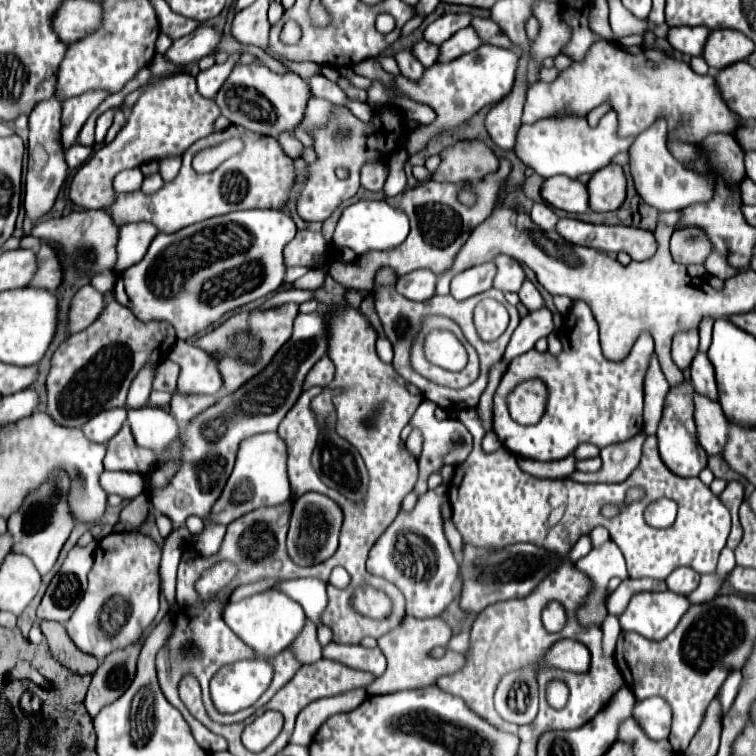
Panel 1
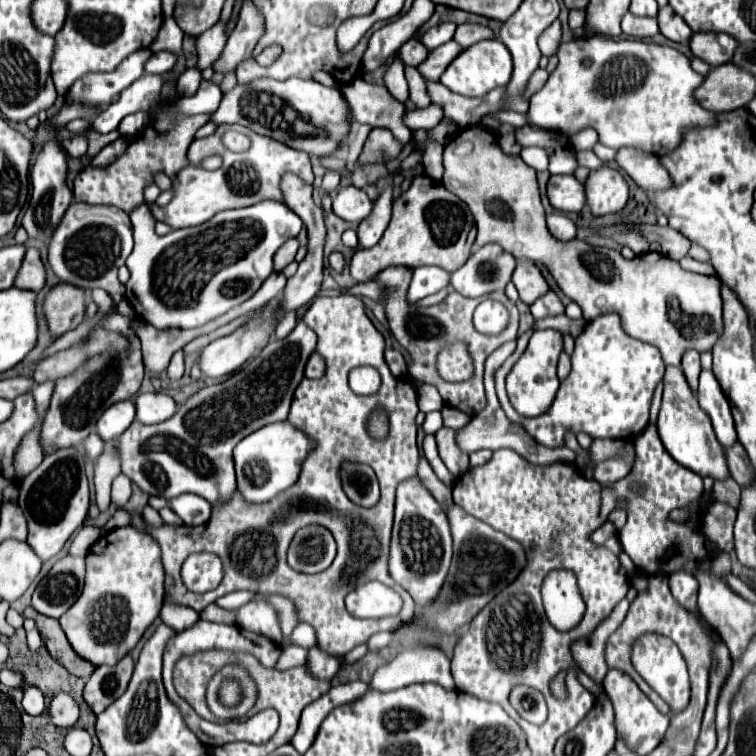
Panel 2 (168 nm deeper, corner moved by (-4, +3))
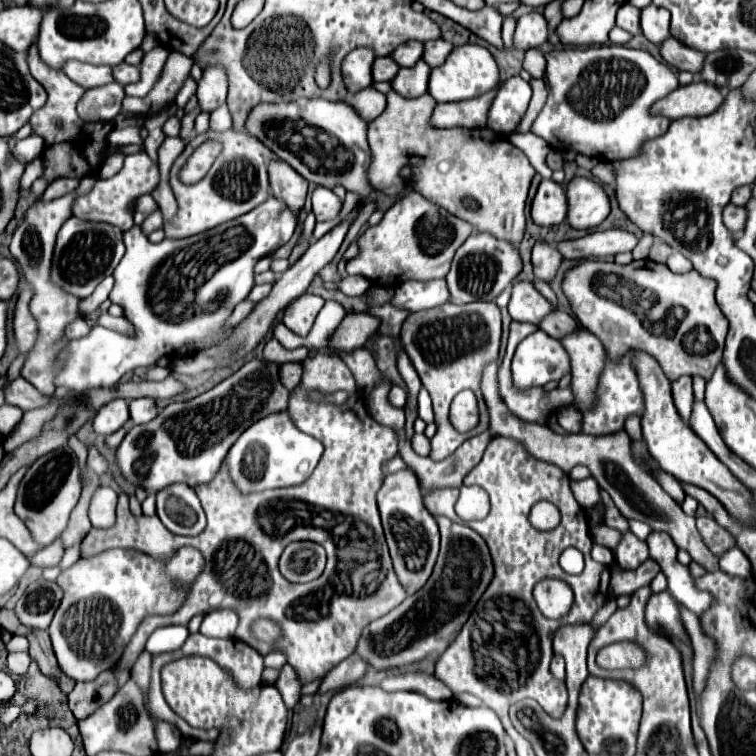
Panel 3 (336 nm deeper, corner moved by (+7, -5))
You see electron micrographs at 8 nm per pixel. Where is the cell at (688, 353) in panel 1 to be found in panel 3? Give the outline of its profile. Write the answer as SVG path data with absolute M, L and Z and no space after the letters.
M680 377L678 381L672 383L672 397L674 397L674 405L680 413L680 417L684 419L684 423L688 423L688 413L692 413L692 379L690 377Z

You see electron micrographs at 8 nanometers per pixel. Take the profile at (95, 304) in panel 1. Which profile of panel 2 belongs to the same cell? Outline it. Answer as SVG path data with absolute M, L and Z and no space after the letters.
M59 283L53 287L45 299L45 315L49 323L49 331L55 337L61 337L63 333L75 329L85 319L85 289Z

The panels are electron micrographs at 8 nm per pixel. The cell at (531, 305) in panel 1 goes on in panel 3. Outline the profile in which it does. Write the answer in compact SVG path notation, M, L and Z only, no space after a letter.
M556 311L556 313L550 313L542 323L540 323L540 329L546 331L550 337L566 337L568 333L572 333L572 329L576 329L578 323L574 317L570 317L568 313L562 313L562 311Z

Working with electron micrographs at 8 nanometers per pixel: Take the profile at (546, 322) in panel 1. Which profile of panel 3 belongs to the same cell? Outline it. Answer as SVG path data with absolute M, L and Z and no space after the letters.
M584 329L562 339L562 345L572 359L572 381L570 389L574 393L576 409L588 409L592 397L596 397L596 385L604 369L604 345L600 339Z

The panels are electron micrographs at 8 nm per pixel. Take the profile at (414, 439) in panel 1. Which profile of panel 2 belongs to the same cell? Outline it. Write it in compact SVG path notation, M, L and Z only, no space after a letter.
M435 411L435 413L427 413L425 423L423 423L423 431L425 431L425 435L435 435L441 427L443 427L441 413L439 413L439 411Z

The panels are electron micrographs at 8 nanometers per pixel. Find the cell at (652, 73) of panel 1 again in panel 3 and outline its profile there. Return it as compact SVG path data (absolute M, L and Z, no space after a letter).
M602 45L602 47L576 47L553 50L545 55L545 80L550 82L548 101L532 125L532 133L542 137L554 149L572 149L580 155L598 157L602 161L618 161L634 157L640 145L648 139L666 133L670 121L656 121L648 109L656 99L666 97L678 87L676 73L650 53L630 49L626 45Z

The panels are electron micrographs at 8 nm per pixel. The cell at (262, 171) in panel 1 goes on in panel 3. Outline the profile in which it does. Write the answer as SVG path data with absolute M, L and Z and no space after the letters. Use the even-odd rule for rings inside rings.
M228 129L224 133L214 133L208 131L204 135L196 135L184 149L184 153L174 161L172 171L170 171L170 185L174 189L176 201L178 201L178 215L164 225L166 237L172 239L184 239L192 237L196 233L208 231L216 225L222 225L226 221L232 221L254 207L258 207L266 197L268 197L268 159L274 153L256 141L256 137L248 133L240 133L234 129ZM204 141L218 141L222 145L220 155L216 157L214 165L206 173L204 179L192 185L184 185L180 181L180 171L186 165L188 157L204 143Z

